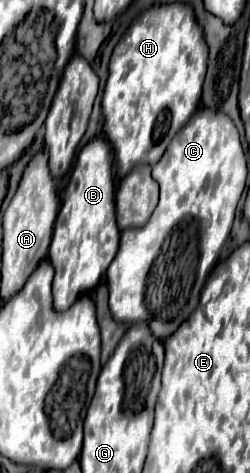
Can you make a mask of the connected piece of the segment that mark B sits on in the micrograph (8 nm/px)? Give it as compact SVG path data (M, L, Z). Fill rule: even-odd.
M96 136L78 152L54 226L48 260L56 270L52 282L56 310L70 308L78 296L98 286L118 252L118 240L120 230L114 216L114 158L108 142Z

